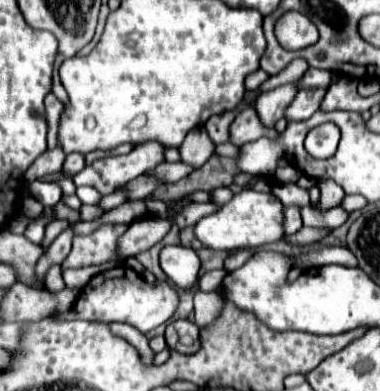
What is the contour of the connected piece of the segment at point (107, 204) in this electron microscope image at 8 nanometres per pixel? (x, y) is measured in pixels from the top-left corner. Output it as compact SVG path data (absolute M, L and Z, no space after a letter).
M116 191L108 196L103 196L98 206L107 212L125 201L127 201L126 194L123 191Z

